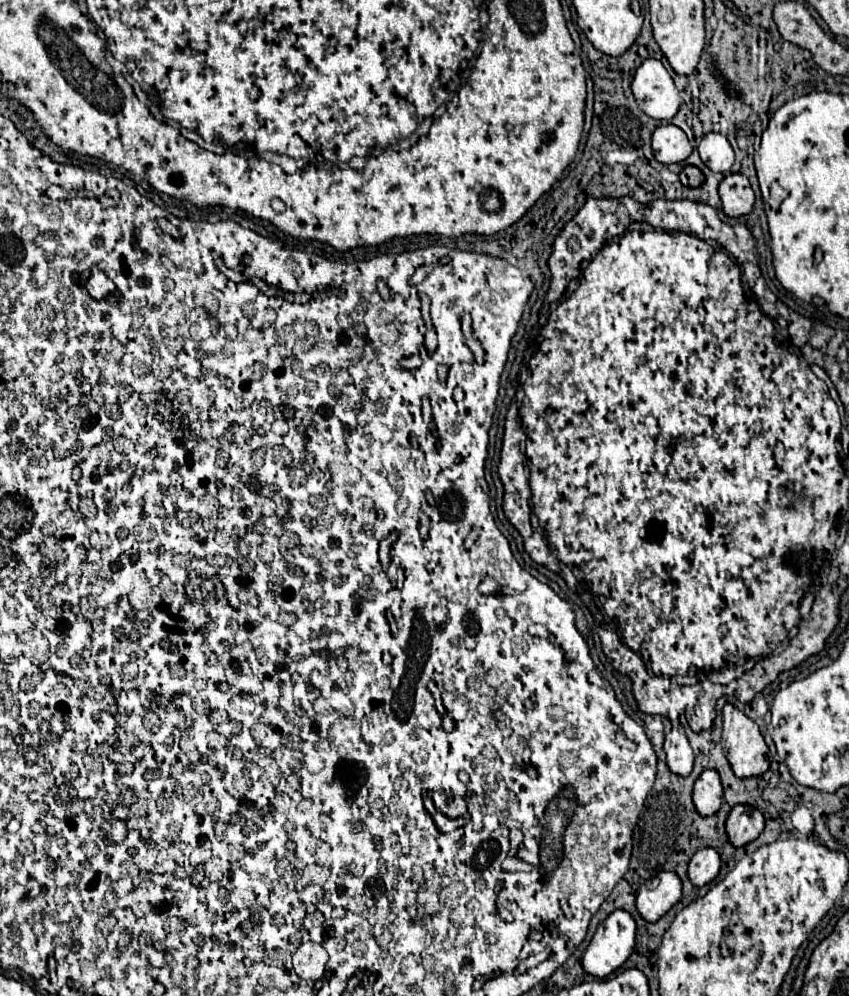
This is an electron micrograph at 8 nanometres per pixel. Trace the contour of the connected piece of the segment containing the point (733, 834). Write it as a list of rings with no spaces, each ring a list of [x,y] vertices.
[[[733,806],[727,816],[725,830],[733,846],[745,846],[763,832],[763,814],[755,806]]]

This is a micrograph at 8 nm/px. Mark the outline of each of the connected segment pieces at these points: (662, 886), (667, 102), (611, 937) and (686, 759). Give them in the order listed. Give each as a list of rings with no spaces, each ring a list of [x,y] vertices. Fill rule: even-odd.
[[[661,872],[659,886],[655,890],[639,888],[637,894],[637,910],[645,922],[657,922],[663,914],[667,914],[675,902],[681,898],[681,880],[675,872]]]
[[[647,58],[633,76],[633,96],[647,112],[647,116],[657,120],[671,120],[679,110],[679,94],[673,84],[671,74],[659,60]]]
[[[615,910],[597,926],[581,964],[595,978],[605,978],[615,972],[631,956],[635,946],[635,920],[625,910]]]
[[[675,724],[673,730],[665,738],[665,756],[667,766],[671,772],[679,776],[689,776],[693,770],[693,750],[689,746],[689,740],[685,736],[685,730],[681,724]]]

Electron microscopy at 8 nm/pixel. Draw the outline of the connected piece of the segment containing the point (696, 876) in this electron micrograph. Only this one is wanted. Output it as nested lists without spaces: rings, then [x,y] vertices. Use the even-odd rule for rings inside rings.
[[[715,848],[697,850],[689,862],[689,880],[693,882],[693,886],[705,886],[715,880],[719,868],[721,868],[721,860]]]

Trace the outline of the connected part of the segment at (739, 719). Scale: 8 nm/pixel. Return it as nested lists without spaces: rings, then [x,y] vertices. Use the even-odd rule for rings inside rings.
[[[731,704],[723,708],[723,744],[737,778],[761,776],[769,770],[767,744],[759,726]]]

